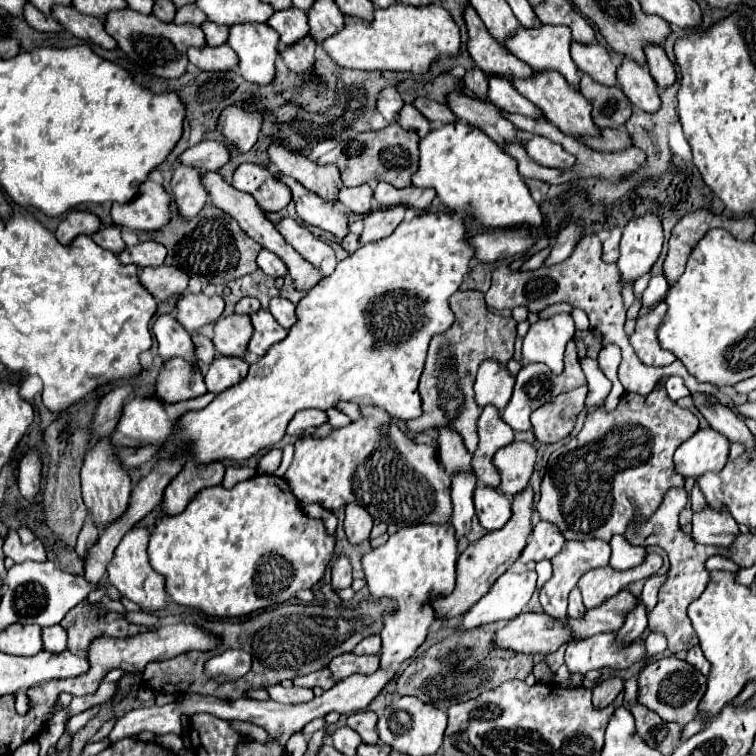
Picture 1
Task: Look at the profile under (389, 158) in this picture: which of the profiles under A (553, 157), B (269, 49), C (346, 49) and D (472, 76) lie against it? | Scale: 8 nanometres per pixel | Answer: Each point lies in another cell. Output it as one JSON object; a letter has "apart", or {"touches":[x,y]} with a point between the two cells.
{"A":"apart","B":"apart","C":"apart","D":"apart"}

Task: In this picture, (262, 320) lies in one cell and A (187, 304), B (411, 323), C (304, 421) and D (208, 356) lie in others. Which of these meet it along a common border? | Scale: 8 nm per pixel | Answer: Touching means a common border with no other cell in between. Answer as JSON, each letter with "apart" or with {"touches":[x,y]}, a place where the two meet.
{"A":"apart","B":{"touches":[275,342]},"C":"apart","D":"apart"}

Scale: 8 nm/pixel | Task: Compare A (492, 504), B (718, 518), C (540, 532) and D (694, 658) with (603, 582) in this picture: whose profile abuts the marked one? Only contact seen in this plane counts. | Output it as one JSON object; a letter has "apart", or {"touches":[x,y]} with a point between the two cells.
{"A":"apart","B":"apart","C":"apart","D":"apart"}

